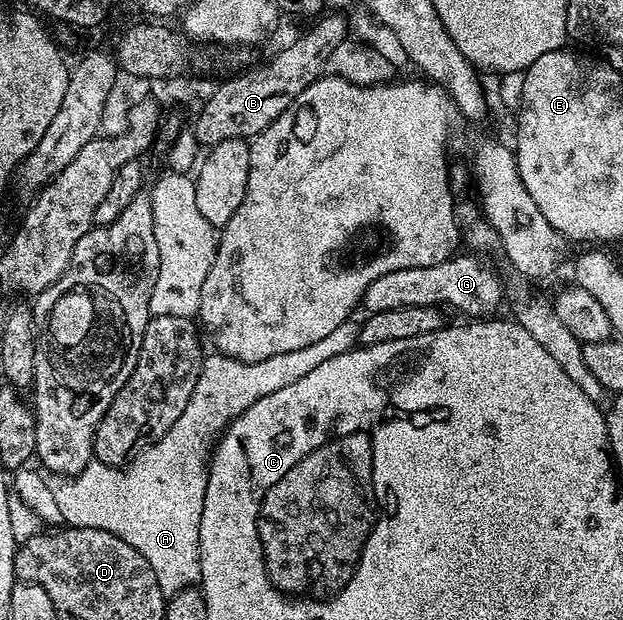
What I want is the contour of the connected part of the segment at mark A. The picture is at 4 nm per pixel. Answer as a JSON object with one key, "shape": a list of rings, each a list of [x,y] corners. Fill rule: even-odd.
{"shape":[[[357,319],[344,321],[324,339],[318,339],[307,347],[299,347],[299,351],[271,355],[271,359],[240,361],[234,357],[227,357],[223,353],[210,352],[204,358],[187,407],[154,445],[148,445],[124,468],[110,467],[94,459],[89,461],[87,467],[83,467],[83,471],[79,471],[76,477],[57,479],[52,482],[55,504],[59,507],[64,524],[74,529],[79,527],[102,529],[108,533],[114,533],[119,539],[135,547],[135,551],[139,551],[145,556],[147,563],[151,563],[151,571],[155,571],[155,579],[159,579],[159,587],[167,595],[196,586],[201,579],[199,523],[203,515],[203,499],[207,495],[209,462],[221,434],[229,428],[232,421],[239,415],[243,415],[243,411],[247,411],[247,407],[251,407],[251,403],[283,387],[288,387],[290,383],[296,383],[298,379],[303,379],[303,375],[319,367],[319,363],[324,363],[327,359],[335,359],[335,355],[343,355],[354,348],[360,339],[361,324],[362,322]]]}

